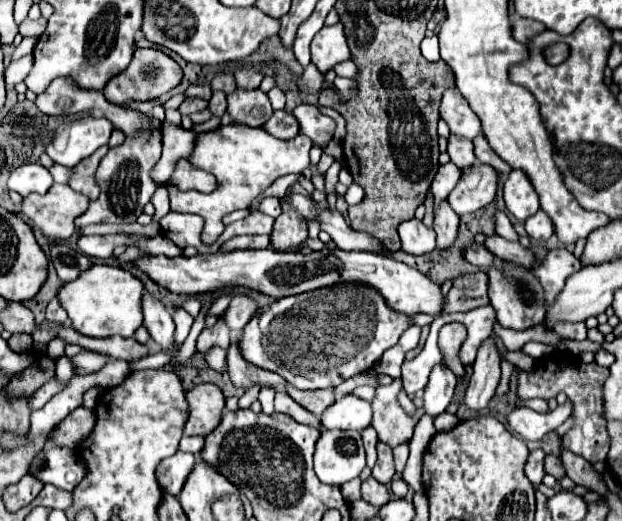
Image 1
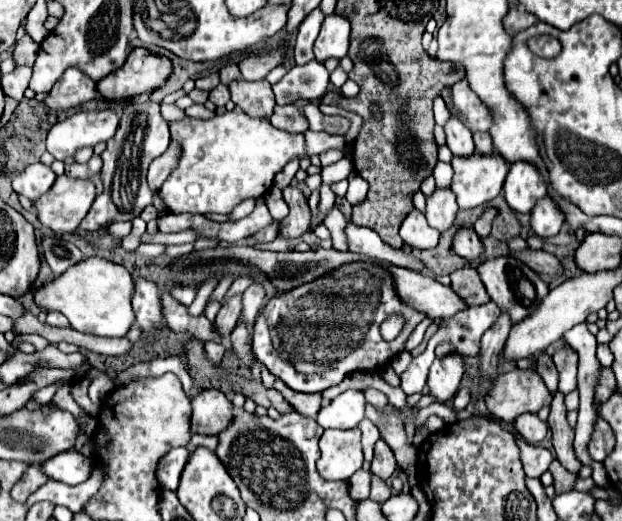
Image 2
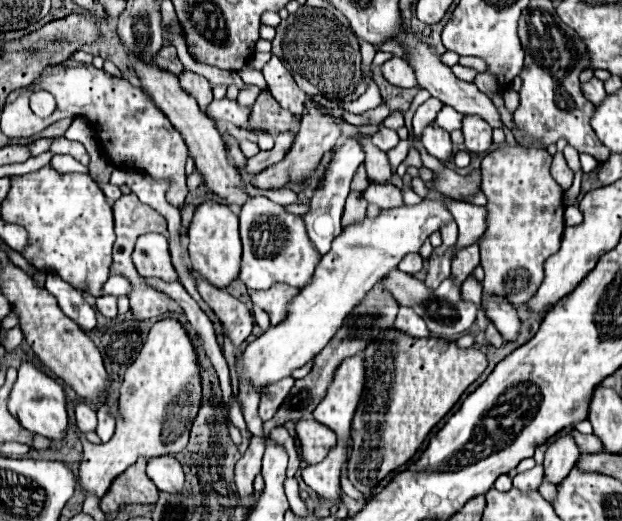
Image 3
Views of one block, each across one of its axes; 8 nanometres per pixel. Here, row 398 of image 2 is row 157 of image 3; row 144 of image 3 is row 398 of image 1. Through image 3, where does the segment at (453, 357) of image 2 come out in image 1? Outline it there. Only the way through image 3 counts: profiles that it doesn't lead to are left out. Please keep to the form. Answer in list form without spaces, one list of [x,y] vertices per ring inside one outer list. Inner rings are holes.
[[[436,364],[436,368],[432,368],[430,382],[424,388],[424,410],[426,410],[426,414],[430,414],[432,418],[442,414],[446,410],[446,406],[452,402],[456,384],[458,384],[456,374],[448,366]]]

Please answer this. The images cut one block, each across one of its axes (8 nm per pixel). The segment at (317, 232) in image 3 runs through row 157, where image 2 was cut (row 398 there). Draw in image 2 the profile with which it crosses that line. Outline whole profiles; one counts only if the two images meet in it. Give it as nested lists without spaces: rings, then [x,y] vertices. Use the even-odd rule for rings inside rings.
[[[346,390],[318,412],[322,428],[356,428],[366,416],[366,400],[360,390]]]

